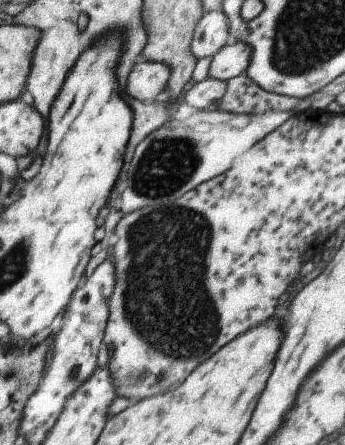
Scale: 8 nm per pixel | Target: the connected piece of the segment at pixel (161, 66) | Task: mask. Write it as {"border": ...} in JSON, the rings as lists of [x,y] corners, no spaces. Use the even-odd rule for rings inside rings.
{"border":[[[139,59],[130,71],[130,75],[123,79],[123,89],[126,94],[142,102],[153,102],[156,97],[166,88],[166,83],[170,79],[170,67],[164,62],[146,61]]]}

